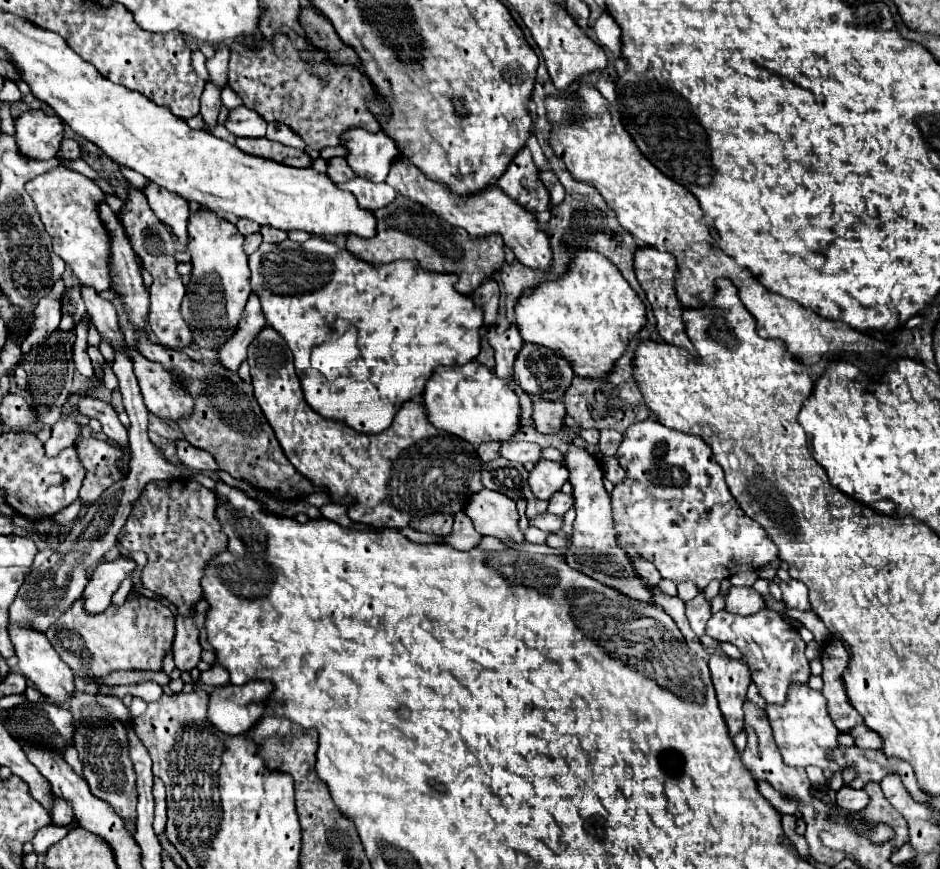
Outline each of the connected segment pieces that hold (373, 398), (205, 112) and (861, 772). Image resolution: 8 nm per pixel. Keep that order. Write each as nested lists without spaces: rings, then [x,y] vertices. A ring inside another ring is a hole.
[[[310,237],[306,243],[294,243],[290,239],[282,241],[282,243],[262,243],[252,255],[250,255],[250,269],[252,269],[252,277],[250,277],[250,287],[252,287],[252,293],[258,295],[260,303],[262,303],[262,311],[264,311],[264,317],[266,321],[286,339],[292,355],[294,355],[294,365],[296,365],[296,375],[302,383],[302,389],[304,389],[304,397],[306,397],[306,403],[316,411],[320,413],[322,417],[330,417],[330,419],[338,419],[342,423],[346,423],[348,427],[352,427],[354,431],[358,433],[382,433],[382,429],[388,429],[398,407],[410,399],[416,399],[424,393],[424,385],[426,381],[430,379],[430,375],[434,373],[434,369],[438,365],[464,365],[464,363],[470,363],[478,357],[480,353],[480,331],[484,327],[484,319],[482,319],[482,309],[478,309],[478,305],[474,305],[474,301],[470,301],[470,297],[458,293],[454,289],[454,283],[456,283],[456,275],[448,275],[448,273],[436,273],[436,271],[428,271],[428,269],[422,269],[418,265],[418,261],[412,261],[412,259],[400,259],[400,261],[394,261],[390,265],[378,265],[378,269],[374,267],[374,263],[366,263],[358,257],[354,257],[350,251],[346,249],[340,249],[336,243],[328,241],[328,239],[322,239],[322,237]],[[350,327],[356,327],[358,331],[358,339],[360,339],[360,357],[356,357],[350,365],[352,365],[352,375],[350,375],[350,365],[346,369],[338,369],[334,375],[332,375],[332,369],[312,369],[312,349],[330,341],[330,339],[338,339],[340,335],[344,335]]]
[[[206,83],[204,87],[204,93],[202,93],[202,101],[200,101],[200,115],[204,117],[206,125],[216,125],[216,117],[218,117],[218,111],[222,107],[220,103],[220,87],[214,85],[214,83]]]
[[[838,745],[836,749],[830,751],[828,755],[832,761],[840,765],[840,769],[854,769],[856,777],[848,783],[852,789],[862,789],[866,783],[874,781],[880,783],[886,775],[898,773],[902,777],[902,785],[912,785],[914,783],[914,771],[910,767],[910,775],[904,773],[904,761],[896,757],[886,757],[882,749],[878,751],[866,751],[860,747],[842,747]]]

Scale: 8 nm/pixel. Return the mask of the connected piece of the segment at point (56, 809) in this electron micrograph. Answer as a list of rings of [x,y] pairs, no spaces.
[[[60,797],[54,799],[50,815],[52,815],[52,823],[72,823],[74,821],[72,805],[68,801],[62,801]]]

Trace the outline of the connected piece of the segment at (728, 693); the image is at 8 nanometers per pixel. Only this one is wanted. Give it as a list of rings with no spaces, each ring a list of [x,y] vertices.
[[[712,655],[708,665],[712,671],[712,683],[720,709],[726,717],[728,731],[734,737],[738,731],[744,729],[742,703],[746,701],[746,691],[752,683],[748,665],[744,659],[732,659],[726,655]]]

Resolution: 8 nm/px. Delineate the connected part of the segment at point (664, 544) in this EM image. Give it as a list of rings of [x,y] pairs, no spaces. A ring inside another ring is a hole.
[[[642,421],[630,425],[624,433],[624,441],[616,453],[626,477],[612,489],[612,515],[618,545],[630,559],[644,557],[654,563],[664,579],[674,583],[692,581],[698,587],[698,595],[685,604],[686,617],[692,631],[704,635],[706,621],[710,619],[710,601],[704,599],[704,587],[712,579],[728,579],[740,571],[758,571],[778,557],[778,547],[766,535],[766,531],[746,517],[736,505],[728,485],[724,481],[722,467],[714,461],[712,449],[698,435],[686,435],[682,431],[670,431],[658,421]]]

